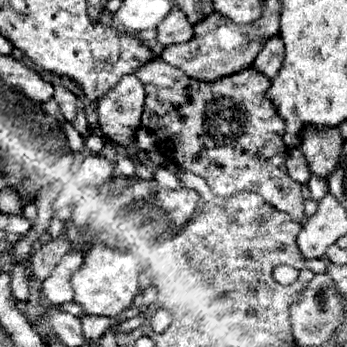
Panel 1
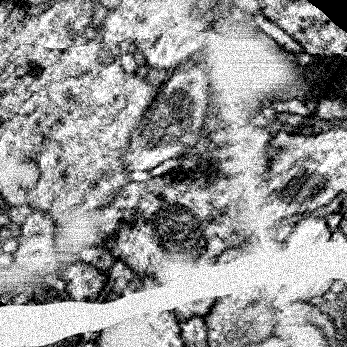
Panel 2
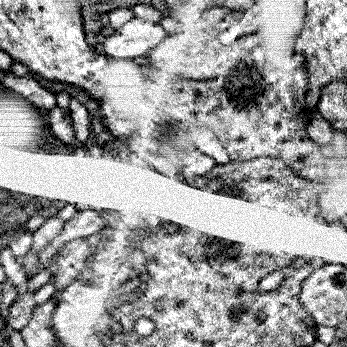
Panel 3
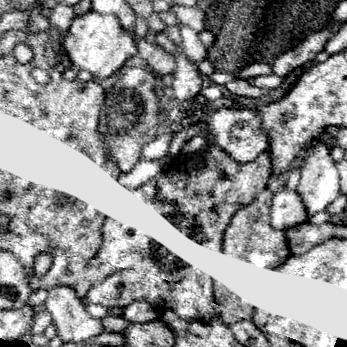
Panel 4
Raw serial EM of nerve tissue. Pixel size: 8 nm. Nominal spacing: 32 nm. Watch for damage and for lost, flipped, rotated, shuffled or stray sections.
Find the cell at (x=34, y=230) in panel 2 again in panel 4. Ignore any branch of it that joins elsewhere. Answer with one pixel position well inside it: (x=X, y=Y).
(x=71, y=324)

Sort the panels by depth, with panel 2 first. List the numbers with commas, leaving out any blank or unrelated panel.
2, 1, 4, 3

